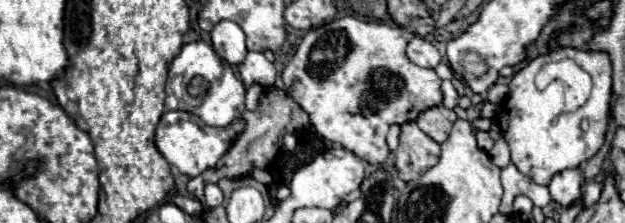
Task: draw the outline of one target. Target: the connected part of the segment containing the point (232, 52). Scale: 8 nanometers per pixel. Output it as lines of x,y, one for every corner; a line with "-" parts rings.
224,20
214,26
212,30
212,46
216,54
226,60
228,64
240,64
246,58
246,44
244,44
244,32
238,24

